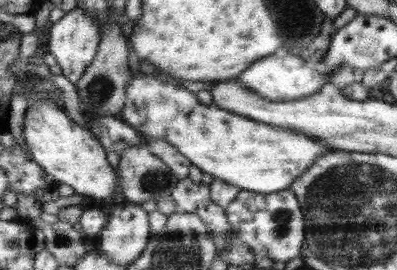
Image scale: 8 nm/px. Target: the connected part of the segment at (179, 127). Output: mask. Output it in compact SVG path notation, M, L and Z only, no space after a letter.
M155 73L132 74L121 112L122 120L147 140L167 141L203 173L246 191L267 194L287 190L319 156L334 151L301 131L251 120L215 104L206 106L193 92L157 78Z

